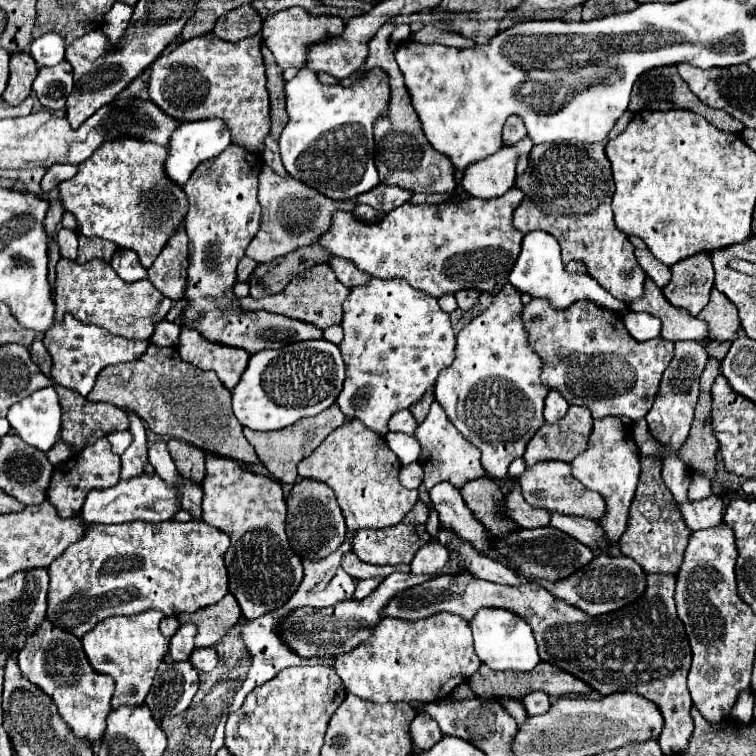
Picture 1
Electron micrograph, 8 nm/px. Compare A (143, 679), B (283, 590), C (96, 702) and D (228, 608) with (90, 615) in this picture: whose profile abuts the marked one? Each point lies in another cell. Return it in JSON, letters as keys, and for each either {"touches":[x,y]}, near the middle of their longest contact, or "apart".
{"A":{"touches":[123,615]},"B":{"touches":[225,550]},"C":{"touches":[63,629]},"D":{"touches":[204,607]}}

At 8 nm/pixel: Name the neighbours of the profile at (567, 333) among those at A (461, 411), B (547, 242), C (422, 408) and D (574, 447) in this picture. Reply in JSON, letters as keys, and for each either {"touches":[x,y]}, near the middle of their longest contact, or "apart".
{"A":{"touches":[534,350]},"B":{"touches":[574,304]},"C":"apart","D":{"touches":[587,407]}}

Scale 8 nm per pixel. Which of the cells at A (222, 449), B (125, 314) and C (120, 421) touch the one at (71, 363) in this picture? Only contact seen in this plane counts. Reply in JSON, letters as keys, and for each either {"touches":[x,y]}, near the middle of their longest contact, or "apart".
{"A":{"touches":[115,364]},"B":{"touches":[100,326]},"C":{"touches":[71,389]}}

